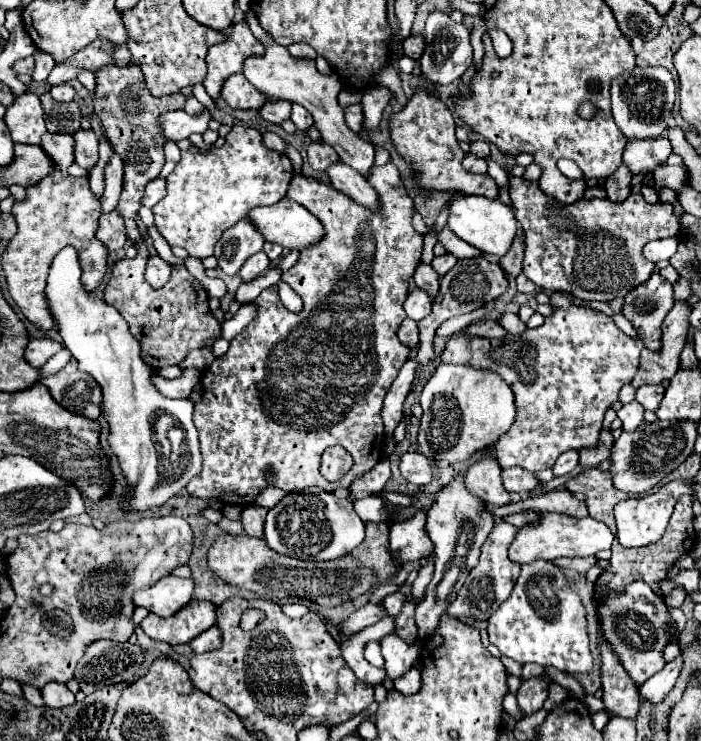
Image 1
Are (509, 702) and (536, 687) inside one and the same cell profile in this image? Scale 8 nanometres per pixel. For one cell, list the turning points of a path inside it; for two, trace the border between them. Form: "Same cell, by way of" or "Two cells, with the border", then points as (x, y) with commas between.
Two cells, with the border (516, 695), (518, 705), (526, 715)

